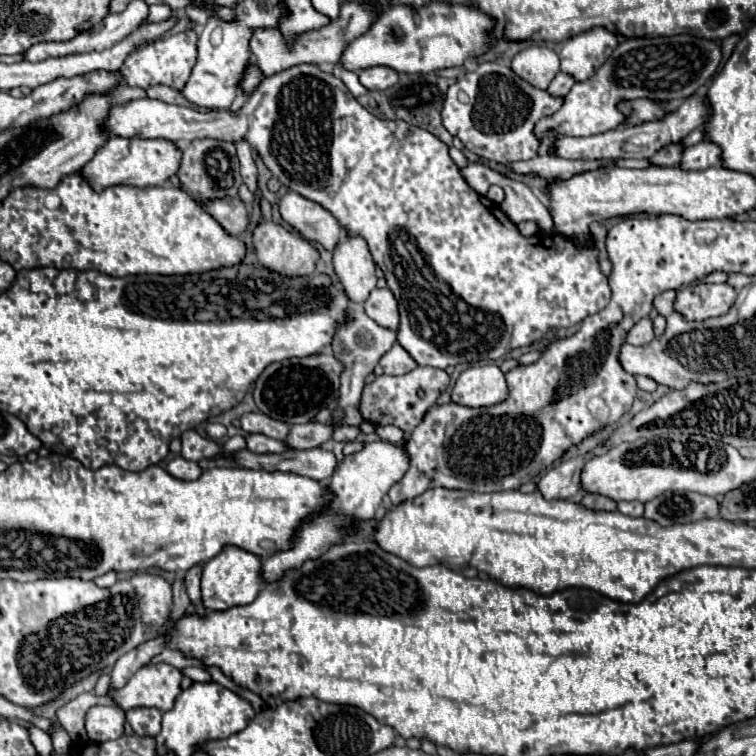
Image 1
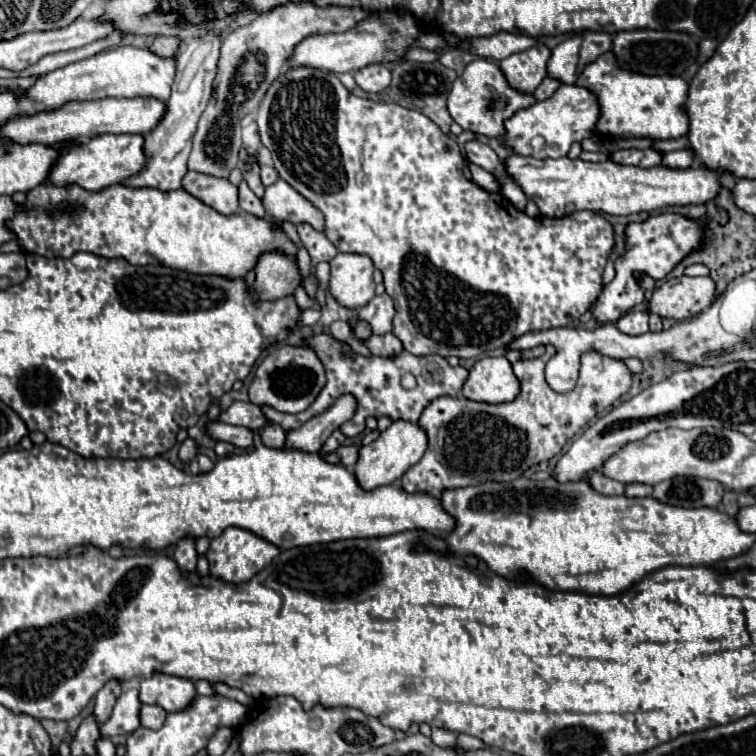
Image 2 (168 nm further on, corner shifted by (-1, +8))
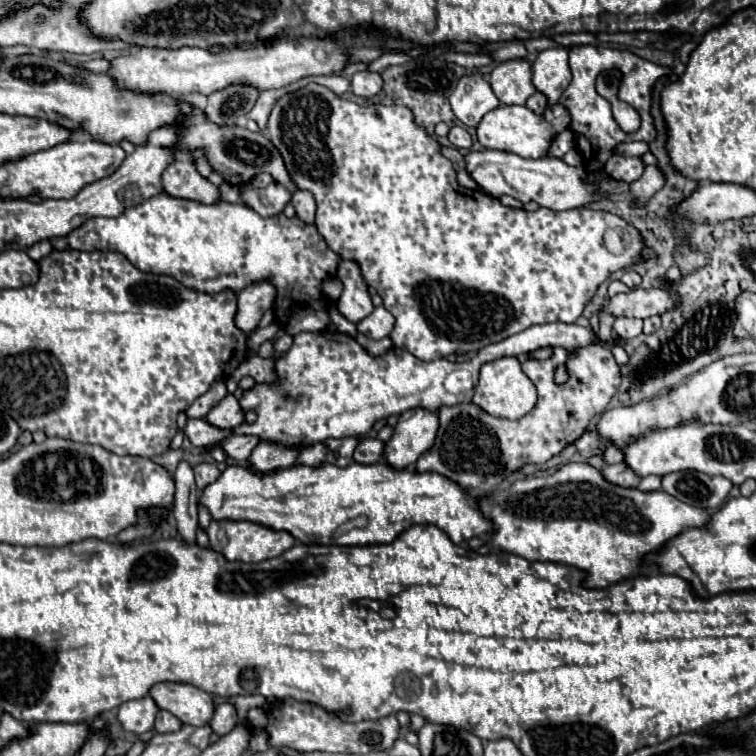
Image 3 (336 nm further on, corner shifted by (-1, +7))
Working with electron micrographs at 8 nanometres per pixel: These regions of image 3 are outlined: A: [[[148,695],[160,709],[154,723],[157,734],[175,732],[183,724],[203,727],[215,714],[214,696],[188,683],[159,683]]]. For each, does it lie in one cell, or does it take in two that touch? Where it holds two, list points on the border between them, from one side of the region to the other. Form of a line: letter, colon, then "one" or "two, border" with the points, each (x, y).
A: two, border (160, 709), (168, 710), (183, 723)

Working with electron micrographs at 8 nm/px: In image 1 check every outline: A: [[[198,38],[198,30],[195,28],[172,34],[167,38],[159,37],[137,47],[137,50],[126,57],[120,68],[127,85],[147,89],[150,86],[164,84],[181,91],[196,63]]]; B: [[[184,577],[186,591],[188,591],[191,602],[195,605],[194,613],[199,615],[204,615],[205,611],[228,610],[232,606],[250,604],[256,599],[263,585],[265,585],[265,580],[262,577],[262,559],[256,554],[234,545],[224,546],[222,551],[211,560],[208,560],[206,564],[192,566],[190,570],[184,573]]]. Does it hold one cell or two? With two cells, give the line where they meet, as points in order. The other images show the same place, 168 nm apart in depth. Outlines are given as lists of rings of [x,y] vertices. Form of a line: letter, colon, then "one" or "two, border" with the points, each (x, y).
A: one
B: two, border (203, 565), (200, 577), (200, 603), (205, 610)

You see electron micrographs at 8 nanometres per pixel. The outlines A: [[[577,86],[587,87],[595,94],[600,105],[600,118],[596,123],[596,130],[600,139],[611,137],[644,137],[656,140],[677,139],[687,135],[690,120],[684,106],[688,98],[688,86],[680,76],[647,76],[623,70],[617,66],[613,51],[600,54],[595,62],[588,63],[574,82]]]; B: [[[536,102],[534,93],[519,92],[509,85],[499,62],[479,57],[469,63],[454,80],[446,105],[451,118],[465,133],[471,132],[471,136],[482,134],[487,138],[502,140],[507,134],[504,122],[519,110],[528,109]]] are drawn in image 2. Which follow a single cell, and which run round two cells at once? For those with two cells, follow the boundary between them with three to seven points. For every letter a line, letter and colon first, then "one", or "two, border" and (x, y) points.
A: one
B: one

